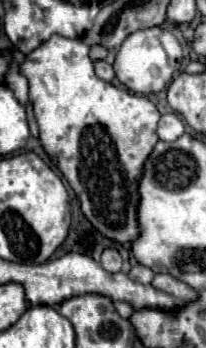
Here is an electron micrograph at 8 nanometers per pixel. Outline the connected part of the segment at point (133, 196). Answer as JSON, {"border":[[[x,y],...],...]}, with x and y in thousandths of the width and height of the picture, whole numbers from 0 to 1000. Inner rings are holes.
{"border":[[[248,101],[248,112],[199,124],[199,135],[121,158],[92,204],[141,233],[141,290],[189,353],[189,405],[248,451],[257,474],[316,503],[316,514],[374,555],[393,606],[481,670],[578,698],[636,698],[675,675],[655,624],[675,583],[675,509],[694,497],[704,457],[772,405],[762,353],[782,330],[762,307],[704,279],[646,273],[597,250],[558,250],[549,239],[481,227],[432,170],[432,135],[393,112]]]}

